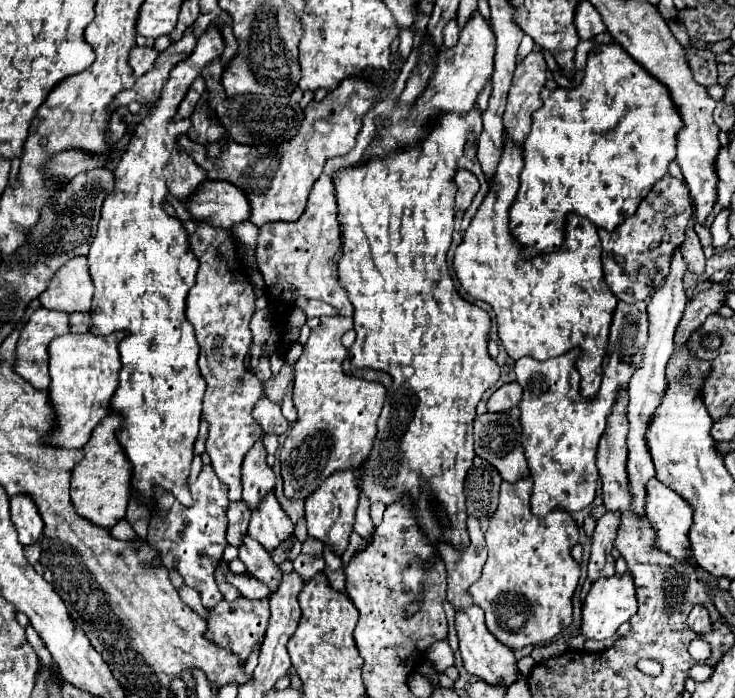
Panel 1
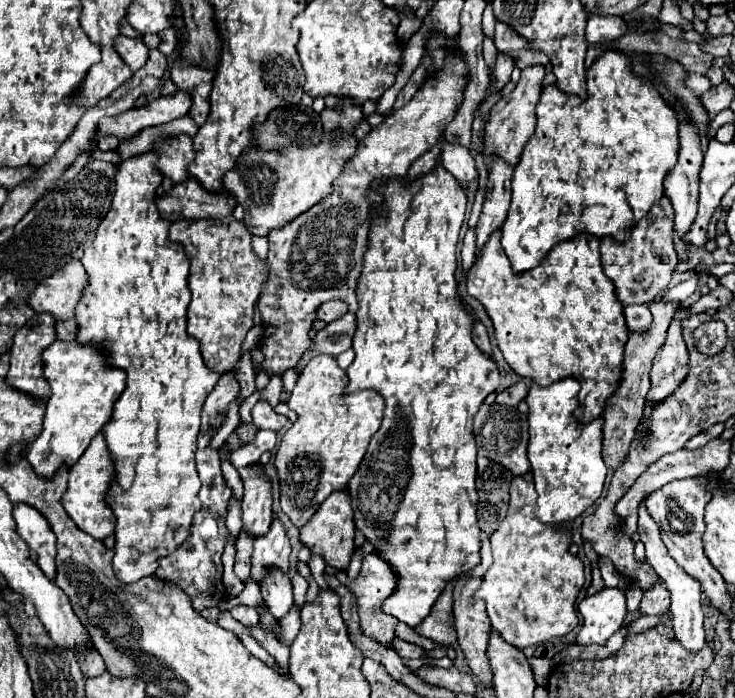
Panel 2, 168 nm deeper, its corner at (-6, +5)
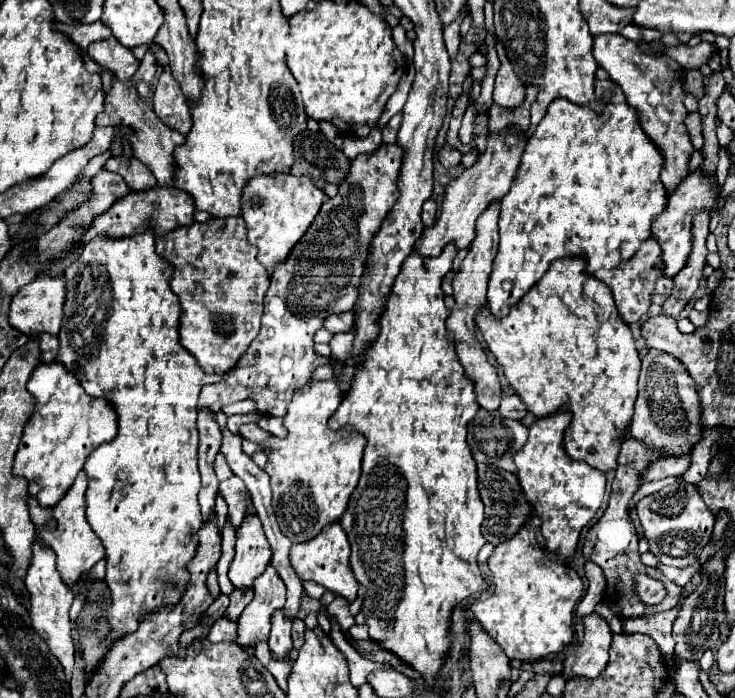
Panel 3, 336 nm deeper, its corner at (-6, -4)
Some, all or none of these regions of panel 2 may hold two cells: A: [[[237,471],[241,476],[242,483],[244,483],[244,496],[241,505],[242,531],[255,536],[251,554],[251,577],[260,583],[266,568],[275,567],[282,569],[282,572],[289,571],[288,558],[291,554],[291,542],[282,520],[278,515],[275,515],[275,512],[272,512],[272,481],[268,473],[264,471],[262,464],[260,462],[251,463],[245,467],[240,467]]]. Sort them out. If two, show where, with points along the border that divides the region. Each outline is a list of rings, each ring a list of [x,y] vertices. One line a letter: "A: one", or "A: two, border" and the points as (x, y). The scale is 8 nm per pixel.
A: two, border (275, 515), (271, 520), (268, 531), (255, 537)

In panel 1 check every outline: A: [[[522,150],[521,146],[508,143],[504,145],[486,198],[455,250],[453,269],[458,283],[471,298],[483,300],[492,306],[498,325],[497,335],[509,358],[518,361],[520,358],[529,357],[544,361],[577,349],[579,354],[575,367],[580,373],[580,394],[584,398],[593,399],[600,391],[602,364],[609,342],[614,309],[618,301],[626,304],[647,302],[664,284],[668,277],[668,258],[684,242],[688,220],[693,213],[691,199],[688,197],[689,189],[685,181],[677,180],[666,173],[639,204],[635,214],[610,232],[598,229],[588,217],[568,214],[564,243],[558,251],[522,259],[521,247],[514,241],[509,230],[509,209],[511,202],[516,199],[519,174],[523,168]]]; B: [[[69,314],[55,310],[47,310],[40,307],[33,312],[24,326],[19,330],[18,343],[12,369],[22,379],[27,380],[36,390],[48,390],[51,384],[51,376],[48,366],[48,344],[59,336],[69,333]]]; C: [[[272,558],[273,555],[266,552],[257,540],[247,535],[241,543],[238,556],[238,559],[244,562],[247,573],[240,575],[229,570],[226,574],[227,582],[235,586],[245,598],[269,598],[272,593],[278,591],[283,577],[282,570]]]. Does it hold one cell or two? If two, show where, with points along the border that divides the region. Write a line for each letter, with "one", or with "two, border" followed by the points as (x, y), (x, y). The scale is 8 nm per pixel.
A: two, border (598, 229), (603, 280), (619, 300)
B: one
C: two, border (245, 574), (261, 581), (271, 593)

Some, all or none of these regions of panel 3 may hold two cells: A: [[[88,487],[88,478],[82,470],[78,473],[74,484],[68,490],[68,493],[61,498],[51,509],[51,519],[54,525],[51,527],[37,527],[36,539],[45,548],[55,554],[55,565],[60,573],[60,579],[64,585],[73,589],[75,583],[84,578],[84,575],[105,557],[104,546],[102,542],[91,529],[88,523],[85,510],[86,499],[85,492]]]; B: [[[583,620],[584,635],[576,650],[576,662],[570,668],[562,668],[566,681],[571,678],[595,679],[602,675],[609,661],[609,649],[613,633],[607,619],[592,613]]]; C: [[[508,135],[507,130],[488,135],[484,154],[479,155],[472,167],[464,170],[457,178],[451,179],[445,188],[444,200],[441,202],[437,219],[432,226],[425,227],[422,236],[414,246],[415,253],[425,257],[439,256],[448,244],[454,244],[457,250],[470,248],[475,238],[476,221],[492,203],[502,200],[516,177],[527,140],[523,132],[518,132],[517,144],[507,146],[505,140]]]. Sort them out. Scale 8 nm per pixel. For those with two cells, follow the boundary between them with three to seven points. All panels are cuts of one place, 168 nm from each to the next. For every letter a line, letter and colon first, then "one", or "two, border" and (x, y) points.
A: one
B: one
C: one

